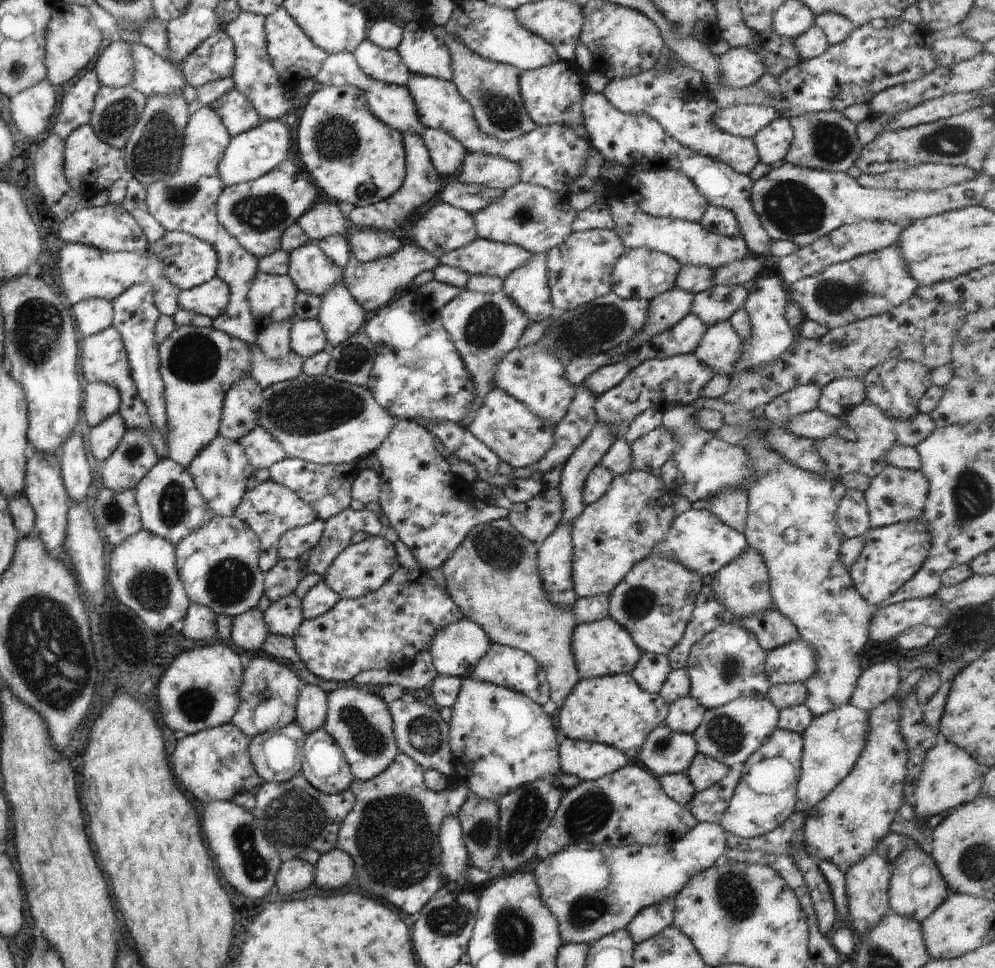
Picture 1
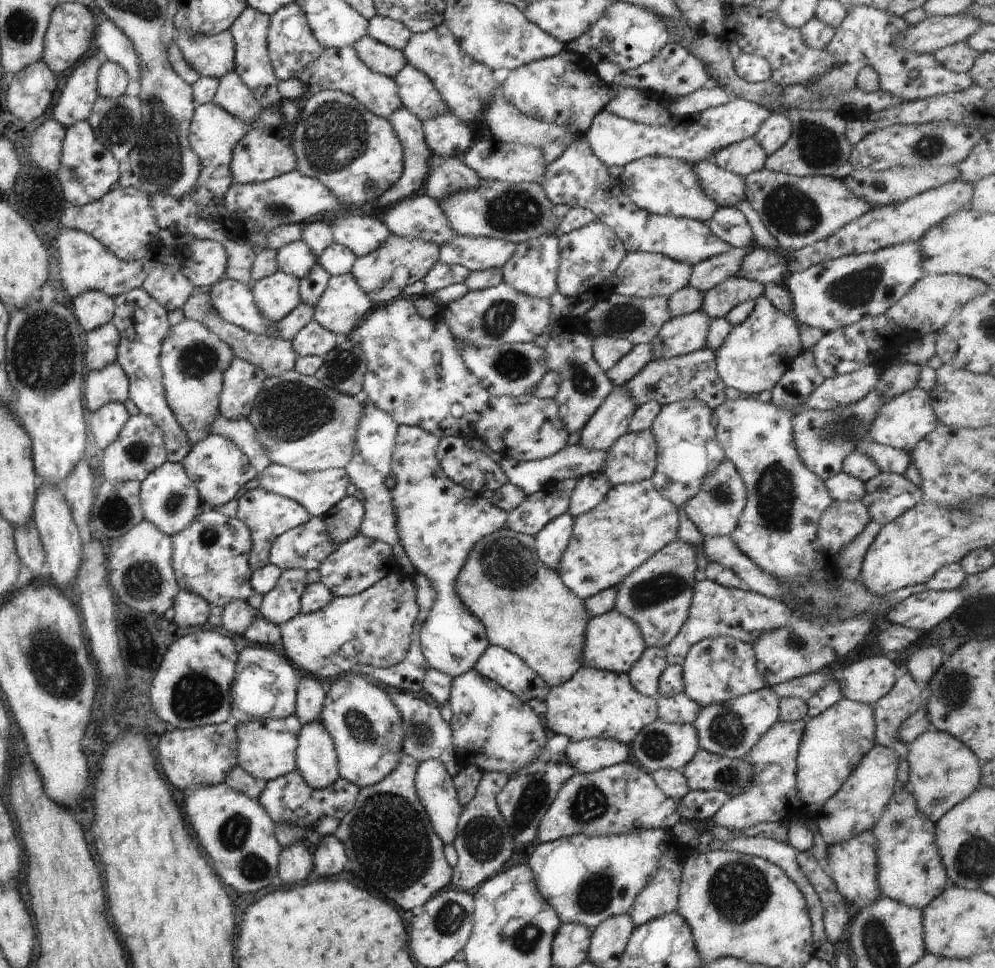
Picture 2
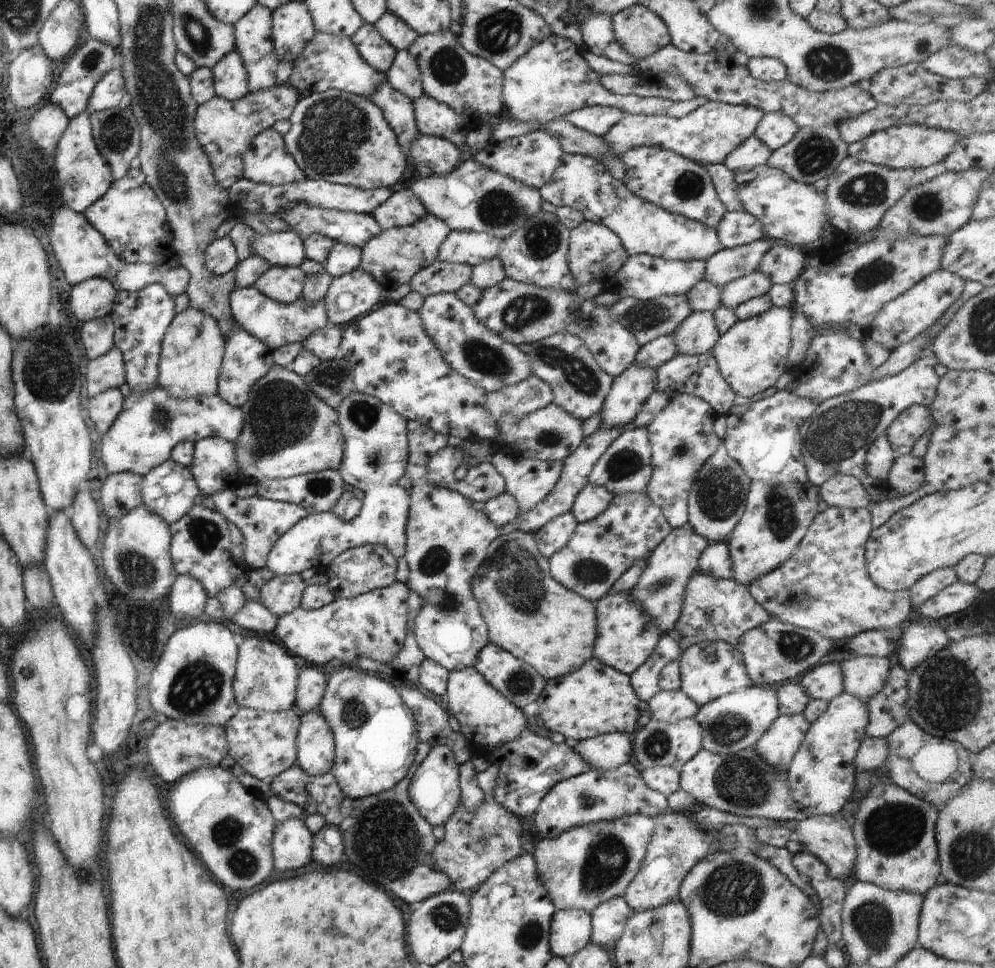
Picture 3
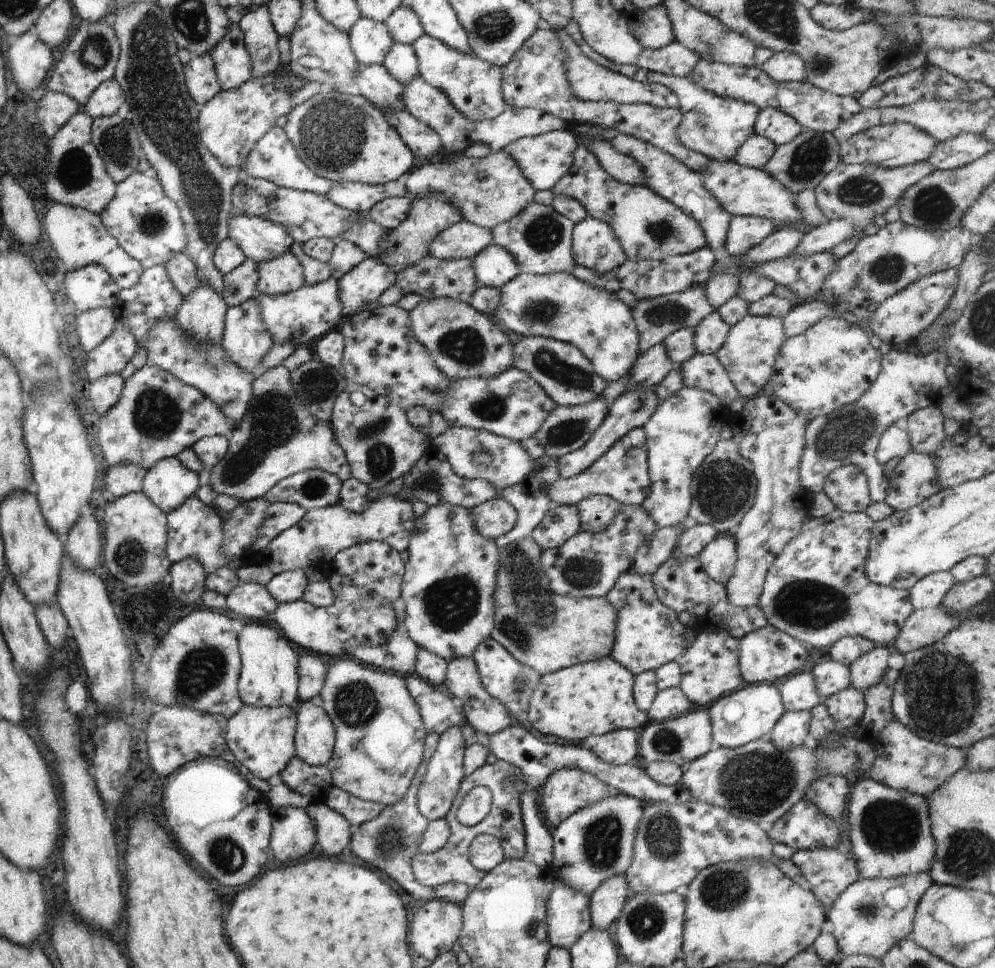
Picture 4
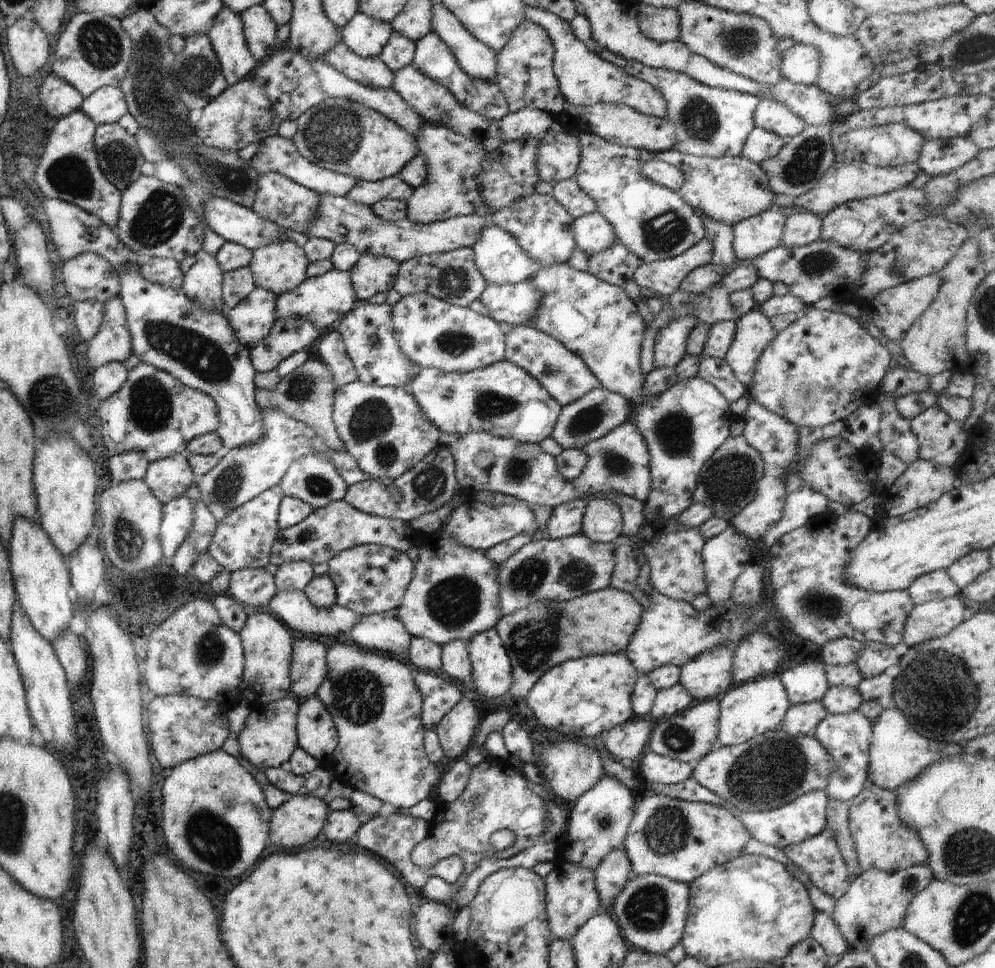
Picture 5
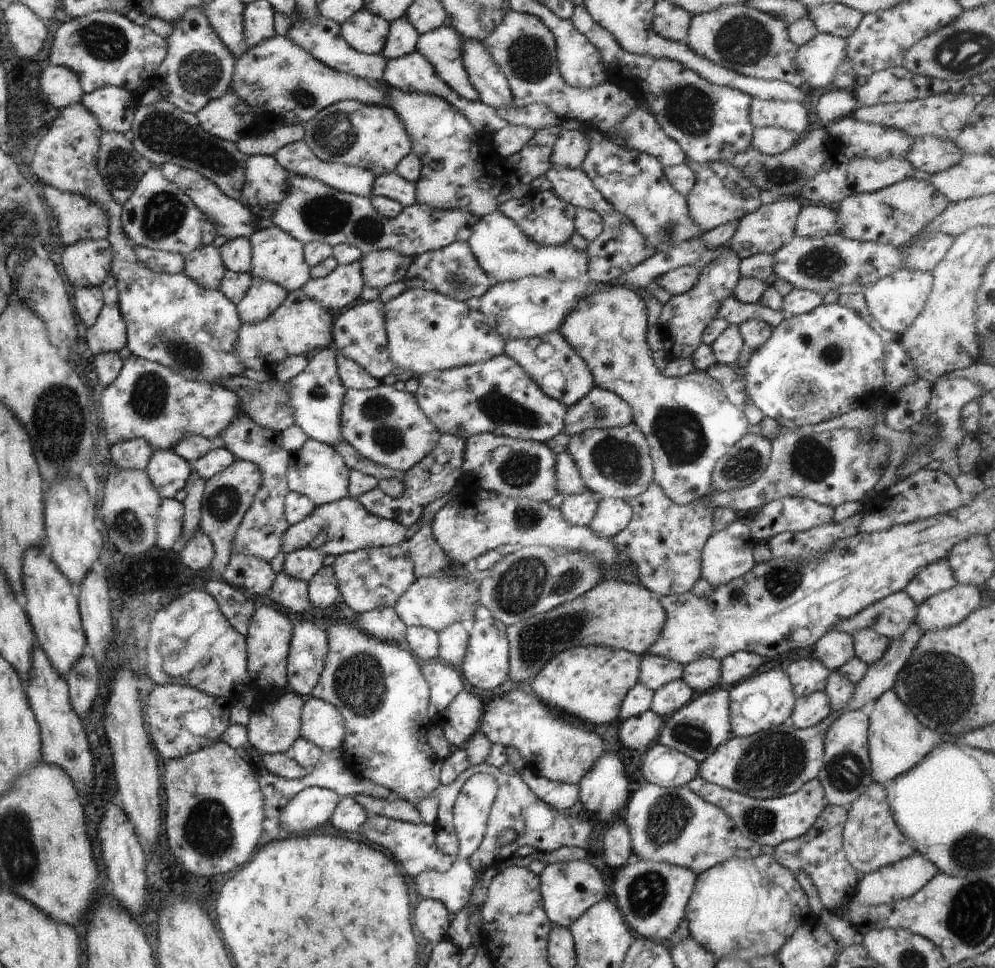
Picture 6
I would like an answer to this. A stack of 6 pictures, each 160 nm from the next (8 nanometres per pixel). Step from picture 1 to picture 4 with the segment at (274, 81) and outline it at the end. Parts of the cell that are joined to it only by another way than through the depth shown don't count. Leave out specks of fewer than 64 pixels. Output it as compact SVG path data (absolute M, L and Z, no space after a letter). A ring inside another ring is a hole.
M265 5L250 9L237 24L250 59L251 77L276 74L280 70L277 47L279 37L269 21Z

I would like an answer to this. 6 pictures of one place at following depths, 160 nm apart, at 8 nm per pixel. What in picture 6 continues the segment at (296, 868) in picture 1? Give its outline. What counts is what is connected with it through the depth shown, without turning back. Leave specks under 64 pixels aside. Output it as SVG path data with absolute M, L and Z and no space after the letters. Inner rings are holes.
M305 788L285 804L278 816L279 824L289 834L309 832L329 821L340 798L325 788Z

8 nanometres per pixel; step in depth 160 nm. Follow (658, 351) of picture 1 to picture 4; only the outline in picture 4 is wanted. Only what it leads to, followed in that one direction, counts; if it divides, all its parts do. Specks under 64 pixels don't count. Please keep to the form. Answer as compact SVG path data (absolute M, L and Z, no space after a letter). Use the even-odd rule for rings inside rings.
M716 310L705 316L693 328L693 346L696 353L714 355L725 342L729 328L729 324L721 320Z

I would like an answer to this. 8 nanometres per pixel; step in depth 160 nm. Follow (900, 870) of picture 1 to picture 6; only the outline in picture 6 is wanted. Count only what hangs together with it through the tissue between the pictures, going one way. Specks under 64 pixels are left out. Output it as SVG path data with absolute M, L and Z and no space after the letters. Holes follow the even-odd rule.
M871 783L865 788L861 796L847 807L846 816L841 832L841 850L851 868L860 876L893 864L914 852L911 842L905 838L893 821L882 785Z

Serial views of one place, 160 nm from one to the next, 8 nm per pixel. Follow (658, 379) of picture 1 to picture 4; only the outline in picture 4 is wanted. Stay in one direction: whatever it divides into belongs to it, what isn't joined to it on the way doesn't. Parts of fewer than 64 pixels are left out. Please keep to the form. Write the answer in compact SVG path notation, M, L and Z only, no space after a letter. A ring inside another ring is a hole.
M696 353L691 359L679 365L679 374L684 386L699 388L713 394L725 407L740 399L737 390L729 382L725 370L714 355Z

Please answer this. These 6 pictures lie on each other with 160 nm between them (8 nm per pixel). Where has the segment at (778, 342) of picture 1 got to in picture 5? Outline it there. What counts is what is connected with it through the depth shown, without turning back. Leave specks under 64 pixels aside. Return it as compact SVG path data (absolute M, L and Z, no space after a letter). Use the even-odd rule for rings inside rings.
M753 309L734 322L733 342L722 360L727 362L735 379L746 388L751 384L757 358L761 356L763 348L775 338L776 333L769 320Z

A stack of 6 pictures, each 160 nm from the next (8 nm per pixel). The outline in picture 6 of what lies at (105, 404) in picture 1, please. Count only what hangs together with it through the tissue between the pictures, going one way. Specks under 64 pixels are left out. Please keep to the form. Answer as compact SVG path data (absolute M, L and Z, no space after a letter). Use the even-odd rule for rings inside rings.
M111 274L101 282L103 307L95 323L85 332L82 347L91 355L118 352L126 344L126 331L119 313L117 288Z

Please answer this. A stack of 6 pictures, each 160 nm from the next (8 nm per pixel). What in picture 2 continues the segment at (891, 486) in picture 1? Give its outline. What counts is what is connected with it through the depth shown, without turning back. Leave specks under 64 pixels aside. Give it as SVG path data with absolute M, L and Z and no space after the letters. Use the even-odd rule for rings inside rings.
M879 471L864 482L864 495L860 501L867 509L870 520L882 527L921 503L922 494L905 474Z

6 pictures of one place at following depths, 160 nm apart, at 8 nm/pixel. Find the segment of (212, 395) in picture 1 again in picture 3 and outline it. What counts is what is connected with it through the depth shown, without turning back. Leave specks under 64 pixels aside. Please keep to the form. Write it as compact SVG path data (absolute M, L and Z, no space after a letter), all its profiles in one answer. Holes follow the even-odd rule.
M189 306L183 312L176 314L162 338L157 386L161 387L167 396L177 400L199 395L214 395L224 353L224 339L217 323L210 316Z

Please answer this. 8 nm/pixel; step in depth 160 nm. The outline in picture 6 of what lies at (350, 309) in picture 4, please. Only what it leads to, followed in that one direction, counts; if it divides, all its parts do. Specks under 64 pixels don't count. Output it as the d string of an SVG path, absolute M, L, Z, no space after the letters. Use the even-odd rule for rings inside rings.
M377 250L360 257L363 287L376 288L378 291L389 284L405 278L413 257L397 254L395 250Z

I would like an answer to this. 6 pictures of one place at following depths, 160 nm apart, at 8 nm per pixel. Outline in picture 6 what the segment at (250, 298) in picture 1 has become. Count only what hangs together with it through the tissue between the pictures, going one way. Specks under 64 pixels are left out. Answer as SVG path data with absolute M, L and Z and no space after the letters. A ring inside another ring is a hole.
M275 226L258 229L249 236L251 248L251 266L248 274L250 277L265 278L273 284L279 284L289 294L301 289L301 286L310 279L310 267L305 264L302 256L301 242L294 240L287 232L281 231Z

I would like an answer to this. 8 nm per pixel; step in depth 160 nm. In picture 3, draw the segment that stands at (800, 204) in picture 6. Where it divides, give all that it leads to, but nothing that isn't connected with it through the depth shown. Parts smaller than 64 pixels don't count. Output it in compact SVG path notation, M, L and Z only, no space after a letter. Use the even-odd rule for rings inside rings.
M725 211L714 231L725 249L748 245L766 235L758 220L745 211Z

